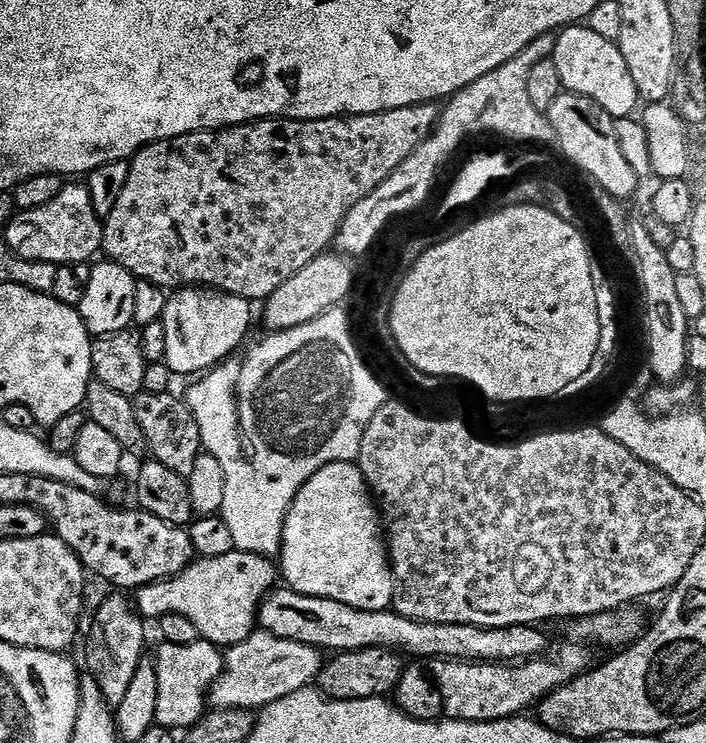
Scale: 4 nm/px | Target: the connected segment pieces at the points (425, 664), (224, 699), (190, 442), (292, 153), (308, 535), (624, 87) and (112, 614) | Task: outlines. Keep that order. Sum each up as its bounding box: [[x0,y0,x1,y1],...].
[[394,642,594,722],[207,630,326,710],[132,392,202,478],[103,102,441,302],[278,462,396,610],[550,26,641,118],[84,594,145,706]]

